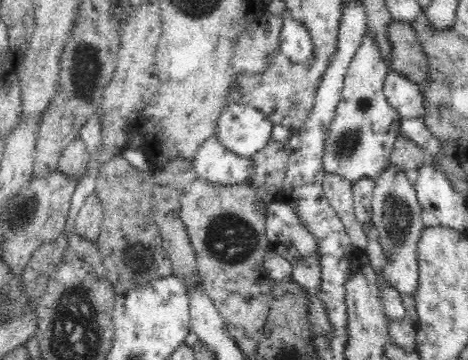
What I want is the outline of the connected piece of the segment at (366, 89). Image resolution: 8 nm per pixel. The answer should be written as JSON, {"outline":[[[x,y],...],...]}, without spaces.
{"outline":[[[367,31],[360,48],[349,64],[340,102],[334,114],[334,120],[330,124],[330,130],[328,130],[325,154],[323,155],[325,173],[340,175],[350,183],[360,180],[362,177],[376,180],[382,169],[391,163],[391,155],[397,144],[398,136],[392,136],[390,130],[392,130],[392,124],[401,122],[402,118],[398,111],[388,104],[384,94],[384,80],[386,80],[389,70],[390,67],[384,61],[377,41]]]}

